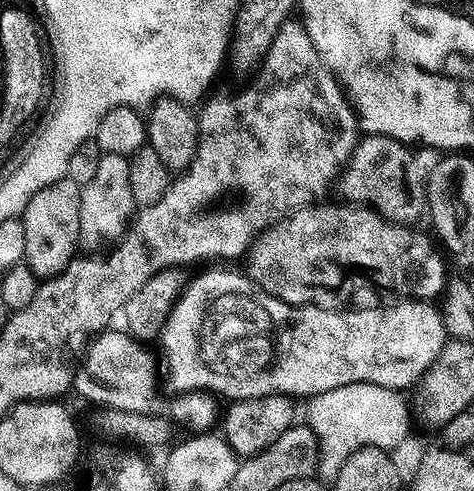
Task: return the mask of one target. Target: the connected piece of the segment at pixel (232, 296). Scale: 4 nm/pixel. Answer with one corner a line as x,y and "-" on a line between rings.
211,267
208,273
195,277
186,282
182,293
175,299
175,306
172,307
170,315
161,334
161,346
163,345
163,357
167,360
167,381
176,389
176,394
186,395
196,391
202,391
216,398
228,397
228,402
243,400
258,401
260,398
269,396
290,397
292,399
310,399
322,392
333,391
334,388
343,388
349,384
378,385
381,388
393,389
396,391
407,391
405,389
418,386
423,376
429,371
429,367
439,358
444,345
449,340
449,334
443,322
442,312
434,309
431,301
418,299
399,299
396,305
371,305
368,309
351,309
344,307
338,309
318,309
316,305
290,305
273,295
269,295
251,280
250,276
239,273
230,273
227,267

